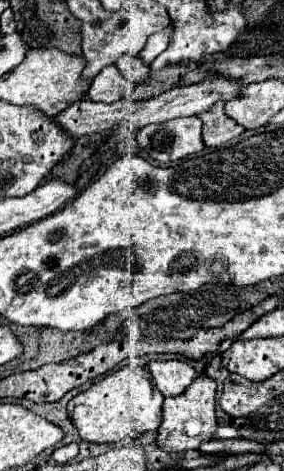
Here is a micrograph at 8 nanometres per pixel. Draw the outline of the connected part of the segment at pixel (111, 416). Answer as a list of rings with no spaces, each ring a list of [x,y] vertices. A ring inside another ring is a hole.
[[[123,365],[105,379],[93,383],[87,391],[75,395],[69,405],[69,419],[79,429],[81,439],[91,443],[113,443],[125,437],[141,437],[147,431],[157,431],[161,425],[163,395],[155,387],[147,367]]]

